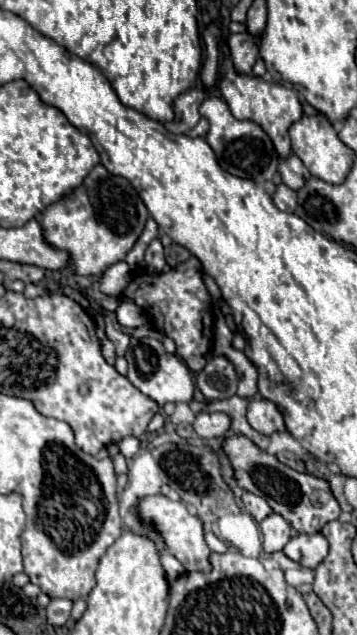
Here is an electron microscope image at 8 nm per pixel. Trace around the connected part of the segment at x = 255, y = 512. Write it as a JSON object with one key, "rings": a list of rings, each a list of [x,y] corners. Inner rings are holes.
{"rings":[[[245,492],[245,494],[243,494],[243,504],[245,504],[245,510],[247,510],[257,522],[265,520],[265,518],[273,512],[265,498],[259,498],[259,496],[251,494],[251,492]]]}

